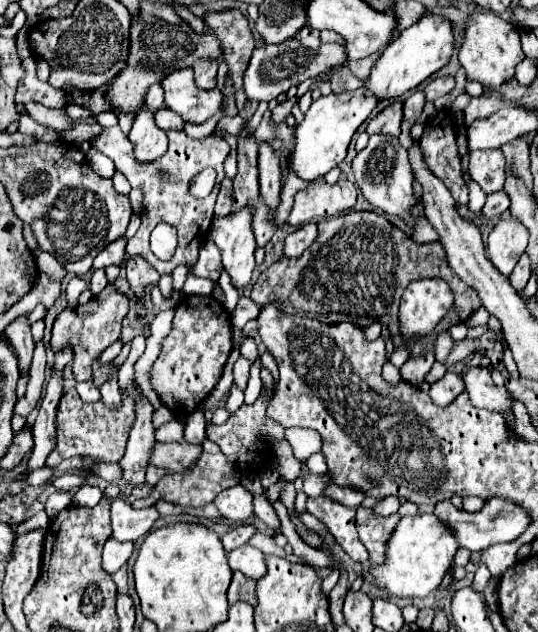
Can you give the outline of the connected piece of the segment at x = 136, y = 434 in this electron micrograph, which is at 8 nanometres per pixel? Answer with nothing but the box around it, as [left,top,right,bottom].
[120,397,156,485]

